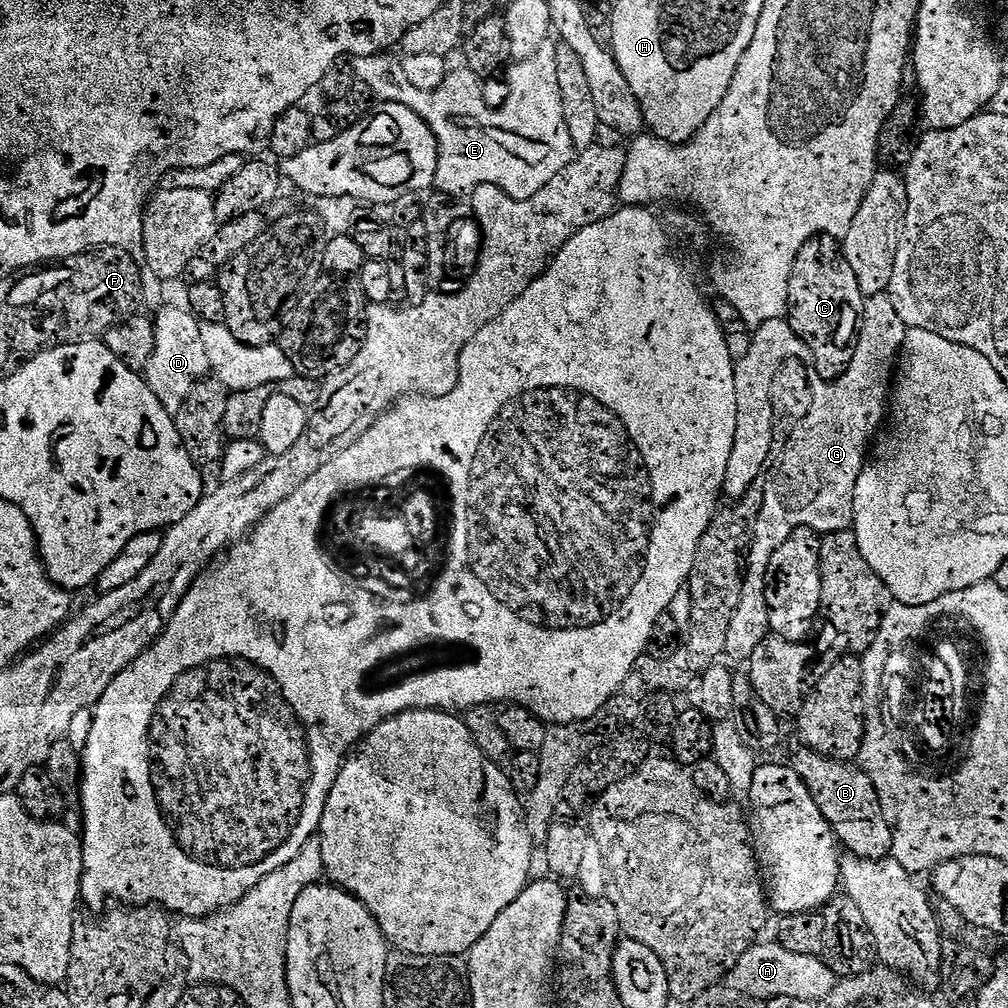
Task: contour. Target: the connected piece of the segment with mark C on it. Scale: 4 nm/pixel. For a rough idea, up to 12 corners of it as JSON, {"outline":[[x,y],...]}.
{"outline":[[837,237],[802,246],[790,323],[851,364],[866,297]]}

